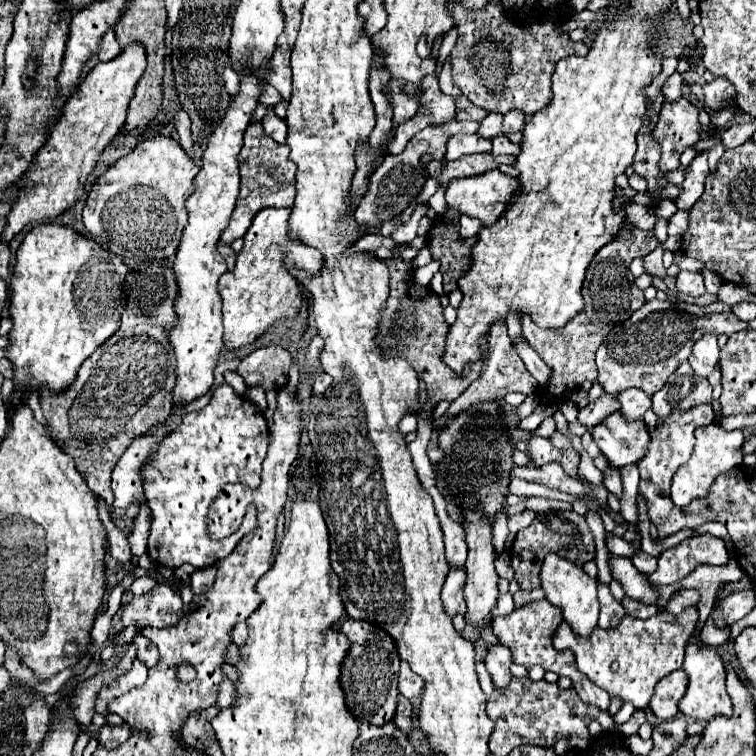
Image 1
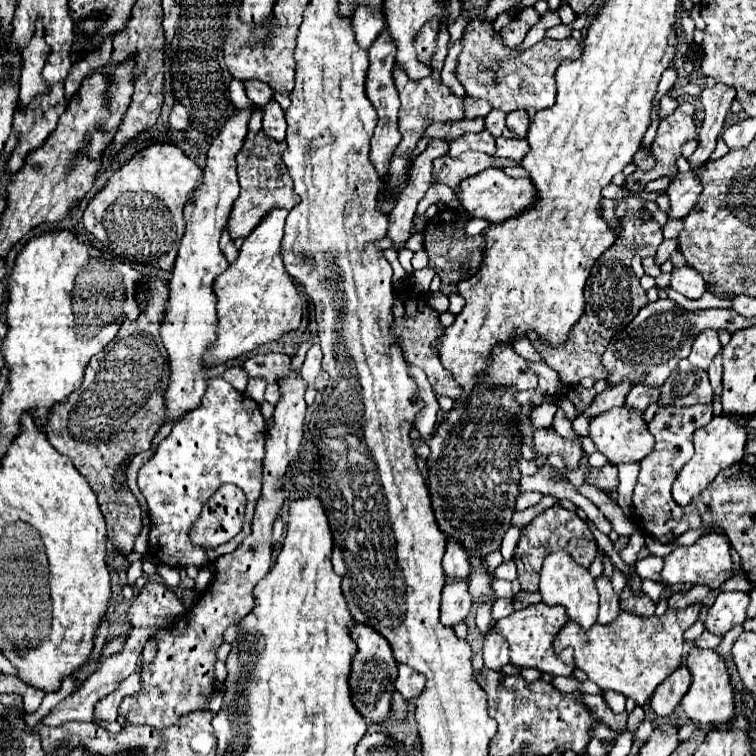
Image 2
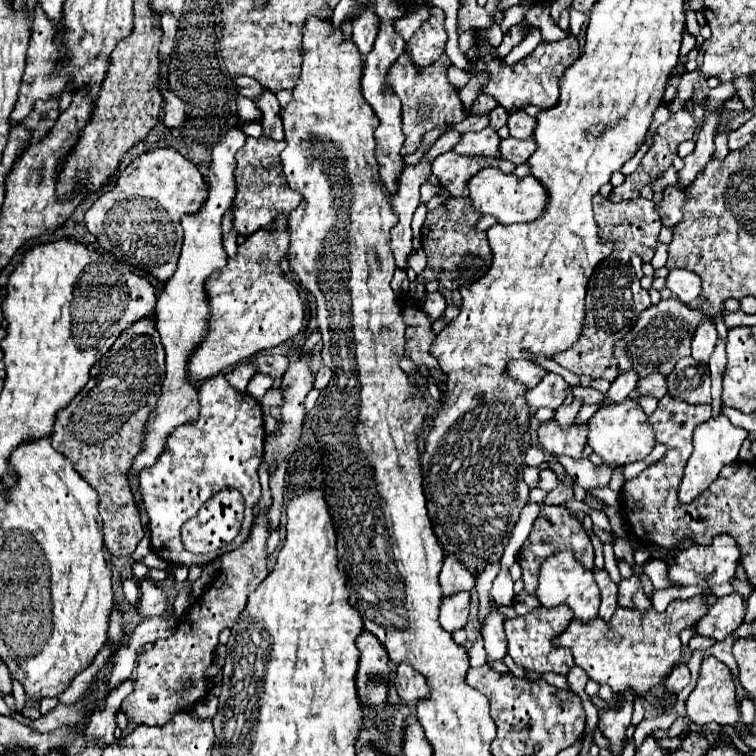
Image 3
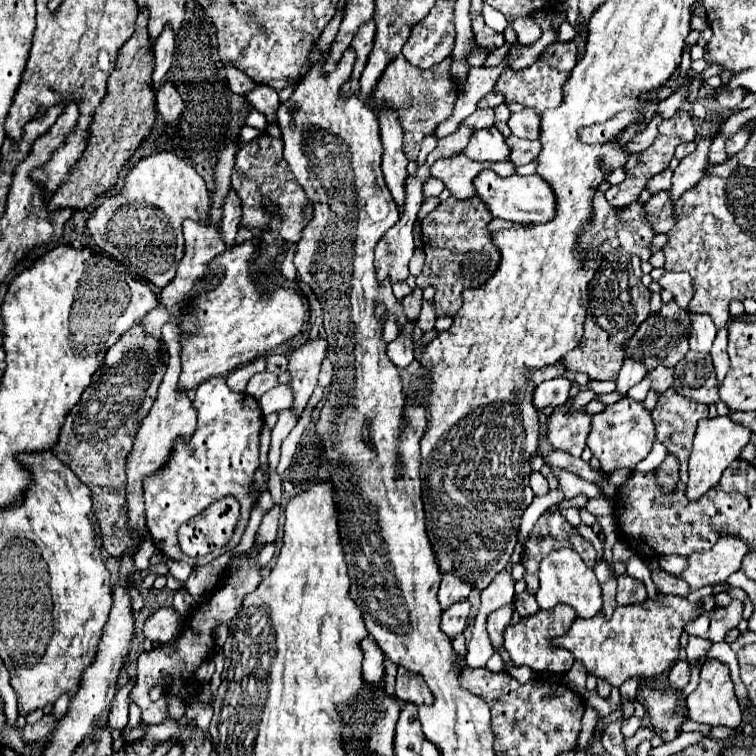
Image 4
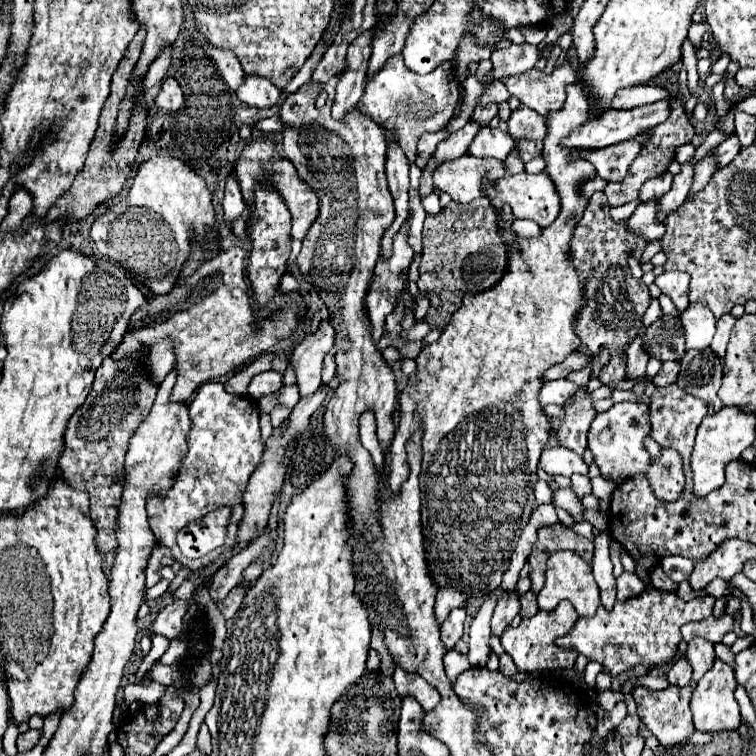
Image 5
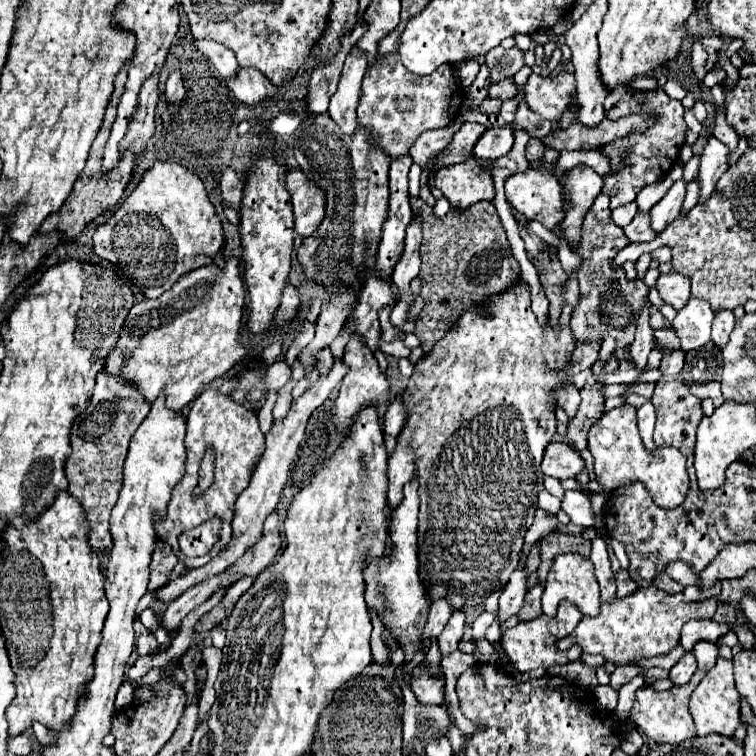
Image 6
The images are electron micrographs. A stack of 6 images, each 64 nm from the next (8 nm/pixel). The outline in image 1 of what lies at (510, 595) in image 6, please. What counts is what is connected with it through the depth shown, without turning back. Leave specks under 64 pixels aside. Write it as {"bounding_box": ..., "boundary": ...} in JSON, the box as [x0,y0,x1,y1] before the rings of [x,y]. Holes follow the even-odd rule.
{"bounding_box":[484,644,512,690],"boundary":[[[502,644],[490,646],[484,664],[486,664],[488,672],[492,674],[494,686],[498,690],[504,690],[510,684],[510,680],[512,680],[512,672],[510,672],[510,664],[512,664],[510,650],[506,650],[506,646],[502,646]]]}

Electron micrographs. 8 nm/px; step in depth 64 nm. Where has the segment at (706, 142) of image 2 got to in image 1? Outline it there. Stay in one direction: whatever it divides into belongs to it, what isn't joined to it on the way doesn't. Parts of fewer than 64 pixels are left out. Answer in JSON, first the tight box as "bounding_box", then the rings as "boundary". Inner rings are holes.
{"bounding_box":[704,78,734,110],"boundary":[[[714,78],[704,84],[704,100],[710,110],[722,110],[724,102],[734,96],[734,86],[726,78]]]}

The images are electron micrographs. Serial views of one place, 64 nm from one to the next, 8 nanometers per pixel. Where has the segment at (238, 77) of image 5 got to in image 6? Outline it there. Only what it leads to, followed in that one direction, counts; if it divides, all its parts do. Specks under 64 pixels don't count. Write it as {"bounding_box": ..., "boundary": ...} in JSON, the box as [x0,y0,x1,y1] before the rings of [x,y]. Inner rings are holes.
{"bounding_box":[196,39,239,80],"boundary":[[[206,39],[198,40],[196,48],[200,48],[200,52],[204,52],[204,56],[210,58],[212,66],[224,80],[231,80],[235,77],[239,64],[232,50],[218,42]]]}

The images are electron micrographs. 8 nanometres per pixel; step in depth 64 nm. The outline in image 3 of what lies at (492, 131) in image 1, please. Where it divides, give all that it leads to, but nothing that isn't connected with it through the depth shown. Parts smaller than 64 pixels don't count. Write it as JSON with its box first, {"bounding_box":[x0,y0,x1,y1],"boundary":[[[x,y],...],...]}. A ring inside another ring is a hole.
{"bounding_box":[488,106,508,130],"boundary":[[[496,106],[496,108],[488,114],[488,118],[490,118],[490,128],[492,128],[492,130],[500,130],[502,126],[506,126],[508,112],[502,110],[502,106]]]}

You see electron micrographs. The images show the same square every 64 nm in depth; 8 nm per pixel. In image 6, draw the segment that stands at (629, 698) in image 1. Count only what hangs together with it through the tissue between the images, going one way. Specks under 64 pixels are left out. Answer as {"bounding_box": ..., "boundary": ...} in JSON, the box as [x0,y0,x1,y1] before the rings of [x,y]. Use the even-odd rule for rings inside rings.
{"bounding_box":[556,586,716,666],"boundary":[[[656,586],[638,588],[630,598],[614,600],[610,604],[602,604],[600,614],[594,618],[584,616],[572,634],[558,640],[556,646],[560,650],[570,648],[572,644],[580,646],[584,654],[600,654],[606,662],[614,666],[630,666],[644,658],[664,656],[680,642],[680,630],[688,620],[704,620],[712,618],[716,612],[716,600],[704,602],[686,602],[682,594],[666,594]]]}

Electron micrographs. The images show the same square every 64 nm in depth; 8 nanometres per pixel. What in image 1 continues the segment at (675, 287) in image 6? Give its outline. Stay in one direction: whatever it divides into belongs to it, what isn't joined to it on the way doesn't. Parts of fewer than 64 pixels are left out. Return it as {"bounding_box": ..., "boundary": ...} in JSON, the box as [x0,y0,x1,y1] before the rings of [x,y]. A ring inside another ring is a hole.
{"bounding_box":[676,270,706,296],"boundary":[[[680,270],[676,276],[676,286],[680,292],[688,294],[688,296],[702,296],[706,292],[704,288],[704,280],[700,276],[700,272],[684,272]]]}

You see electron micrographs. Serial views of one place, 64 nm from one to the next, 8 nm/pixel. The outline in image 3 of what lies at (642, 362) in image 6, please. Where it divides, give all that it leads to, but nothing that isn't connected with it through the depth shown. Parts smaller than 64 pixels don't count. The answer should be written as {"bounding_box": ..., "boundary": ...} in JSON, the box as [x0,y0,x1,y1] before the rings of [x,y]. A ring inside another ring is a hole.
{"bounding_box":[600,372,638,406],"boundary":[[[626,372],[626,374],[620,374],[610,390],[604,394],[606,400],[600,402],[600,406],[612,406],[612,404],[618,404],[618,402],[624,402],[628,398],[628,394],[636,388],[636,382],[638,382],[638,374],[634,372]]]}

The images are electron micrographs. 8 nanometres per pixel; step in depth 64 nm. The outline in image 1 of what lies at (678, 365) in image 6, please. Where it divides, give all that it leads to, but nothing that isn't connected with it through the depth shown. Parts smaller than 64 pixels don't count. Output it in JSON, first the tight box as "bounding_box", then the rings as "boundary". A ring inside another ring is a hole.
{"bounding_box":[618,388,650,420],"boundary":[[[634,388],[620,392],[618,402],[620,402],[620,414],[626,420],[638,420],[650,408],[650,396],[646,396],[642,390],[634,390]]]}

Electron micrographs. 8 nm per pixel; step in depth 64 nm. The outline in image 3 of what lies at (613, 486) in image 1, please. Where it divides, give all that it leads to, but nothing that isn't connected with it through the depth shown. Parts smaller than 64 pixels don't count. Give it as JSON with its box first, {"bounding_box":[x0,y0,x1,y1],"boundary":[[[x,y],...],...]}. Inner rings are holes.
{"bounding_box":[558,456,614,488],"boundary":[[[558,456],[558,462],[564,466],[564,470],[582,486],[582,488],[604,488],[610,484],[610,478],[614,474],[612,466],[594,466],[588,458],[572,460],[568,456]]]}

